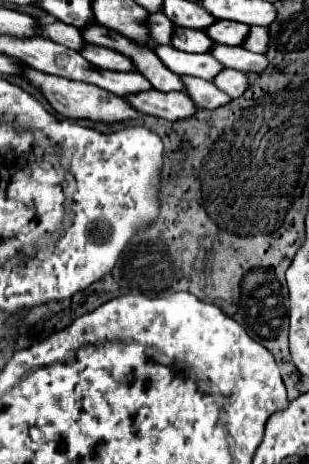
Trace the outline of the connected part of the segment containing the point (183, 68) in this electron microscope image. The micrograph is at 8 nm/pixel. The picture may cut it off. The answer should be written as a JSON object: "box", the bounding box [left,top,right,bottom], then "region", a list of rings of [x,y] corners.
{"box":[155,45,223,81],"region":[[[157,45],[155,53],[163,61],[163,65],[177,75],[193,75],[193,77],[211,81],[223,69],[223,65],[217,63],[217,59],[213,59],[207,53],[205,55],[189,55],[189,53],[177,51],[171,45]]]}

